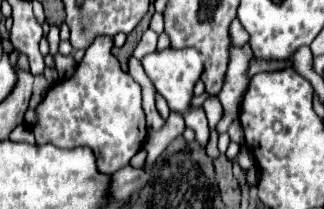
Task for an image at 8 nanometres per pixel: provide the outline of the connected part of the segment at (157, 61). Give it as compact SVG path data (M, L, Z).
M166 48L160 52L152 52L142 60L142 66L148 74L148 78L152 80L154 88L166 98L168 106L172 112L182 114L182 118L186 120L186 126L192 128L196 132L196 140L206 146L208 142L208 122L206 122L206 114L202 108L194 108L192 106L192 96L194 96L194 84L200 80L202 70L204 70L204 56L196 50L196 48L182 48L182 50L174 50L174 48Z

